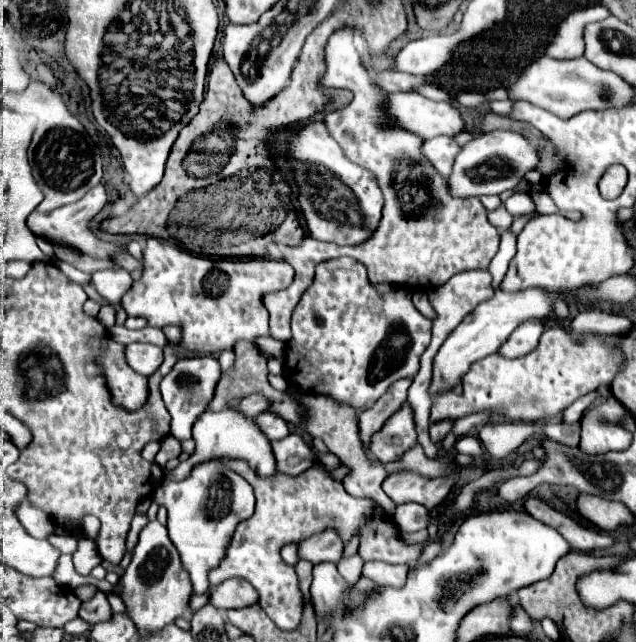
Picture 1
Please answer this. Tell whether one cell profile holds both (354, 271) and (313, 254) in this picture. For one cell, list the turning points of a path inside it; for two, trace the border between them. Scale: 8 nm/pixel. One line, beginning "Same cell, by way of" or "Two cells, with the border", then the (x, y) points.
Two cells, with the border (304, 293), (313, 283), (316, 265), (327, 260), (340, 258), (341, 256), (350, 256), (362, 262), (365, 268), (367, 268), (369, 280), (376, 285)

